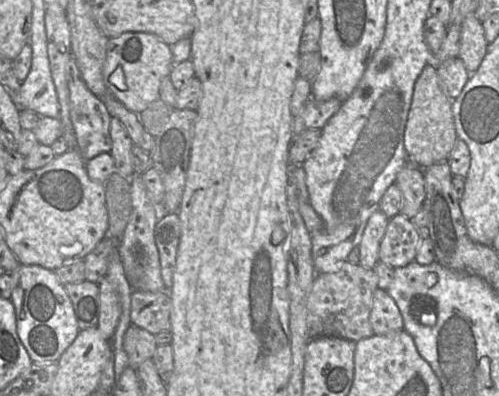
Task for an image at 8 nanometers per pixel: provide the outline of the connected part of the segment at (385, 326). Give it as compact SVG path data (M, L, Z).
M376 288L372 297L370 324L373 334L382 335L403 329L403 318L386 290Z

